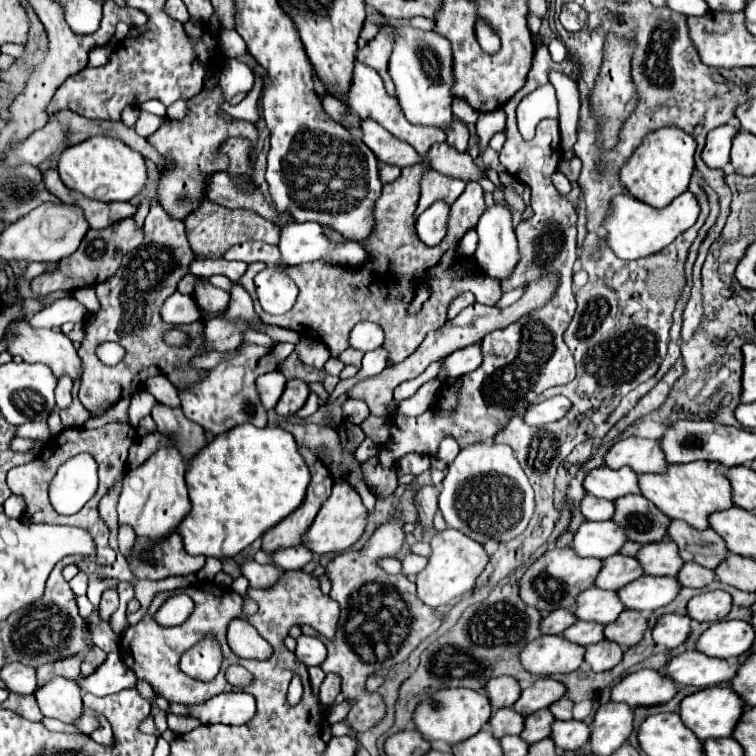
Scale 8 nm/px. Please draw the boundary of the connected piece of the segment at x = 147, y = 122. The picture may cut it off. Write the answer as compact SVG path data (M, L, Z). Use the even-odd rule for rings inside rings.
M141 112L141 116L137 118L137 122L135 122L135 132L139 134L139 136L149 136L149 134L153 134L157 128L159 128L159 122L161 122L161 118L159 116L155 116L155 114L149 114L149 112Z

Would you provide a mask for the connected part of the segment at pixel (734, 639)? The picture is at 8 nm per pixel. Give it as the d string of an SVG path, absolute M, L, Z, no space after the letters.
M721 620L711 624L699 638L697 650L717 658L737 658L745 654L755 640L755 630L743 620Z

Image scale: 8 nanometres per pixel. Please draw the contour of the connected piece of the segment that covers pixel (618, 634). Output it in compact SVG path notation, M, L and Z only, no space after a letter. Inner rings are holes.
M623 610L619 618L605 626L605 638L619 642L623 648L635 646L641 642L647 630L647 618L637 610Z

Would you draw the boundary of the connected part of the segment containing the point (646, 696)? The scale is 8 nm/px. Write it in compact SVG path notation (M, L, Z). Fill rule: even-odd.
M637 670L625 676L611 690L613 702L625 702L631 708L665 704L677 694L679 686L657 670Z

